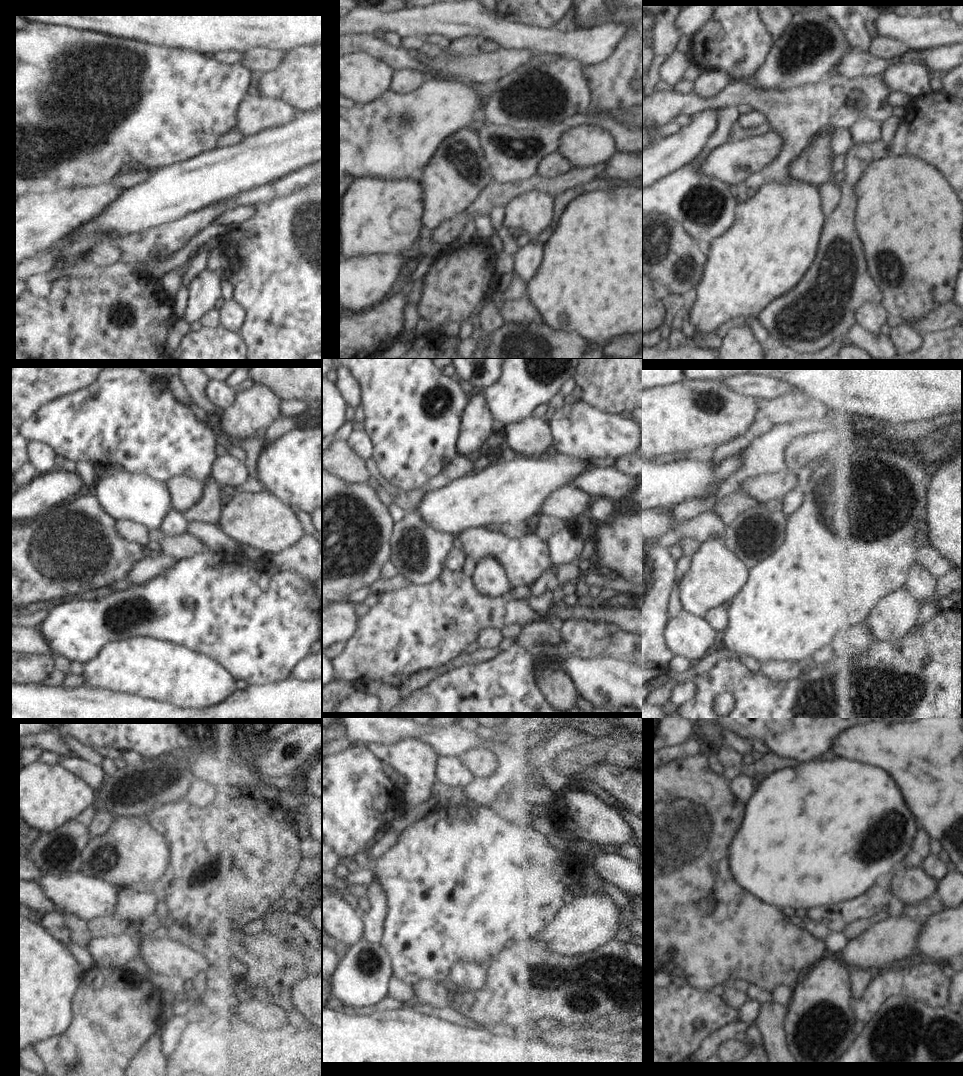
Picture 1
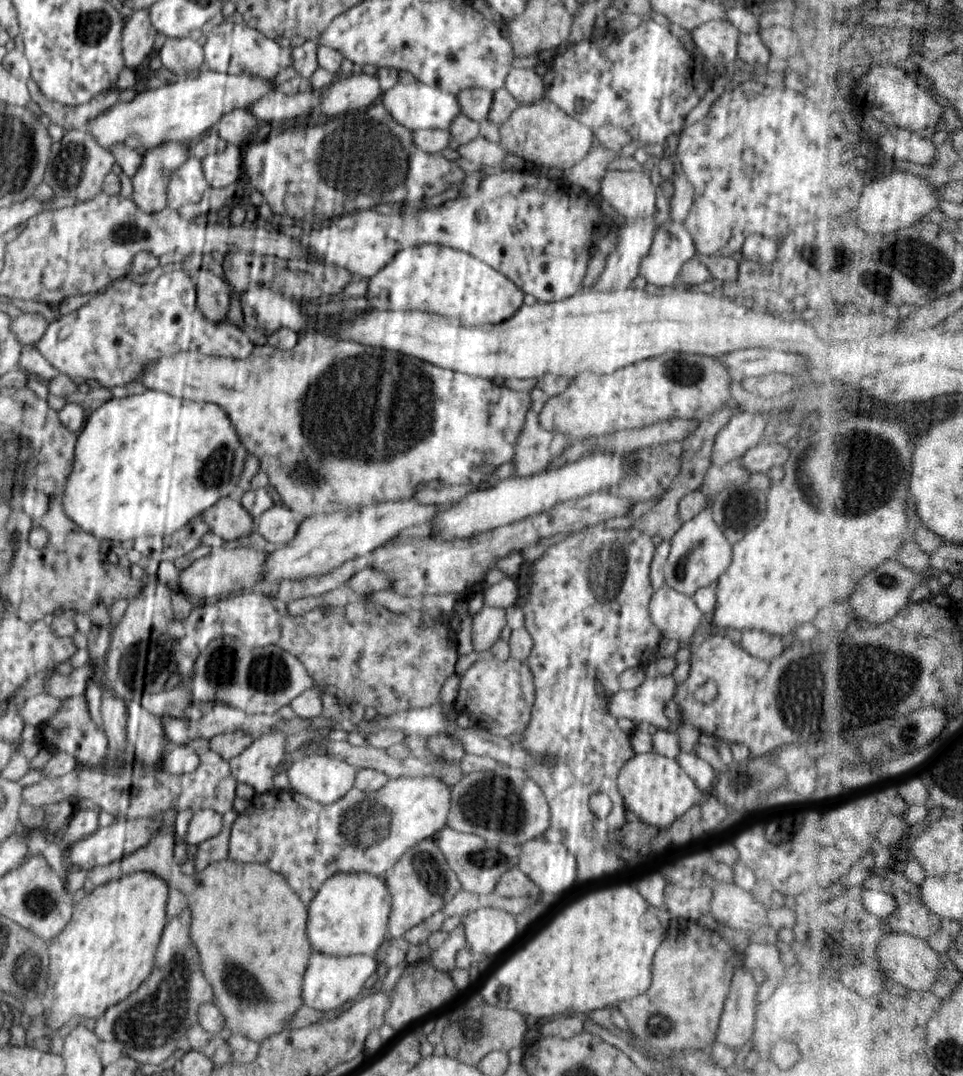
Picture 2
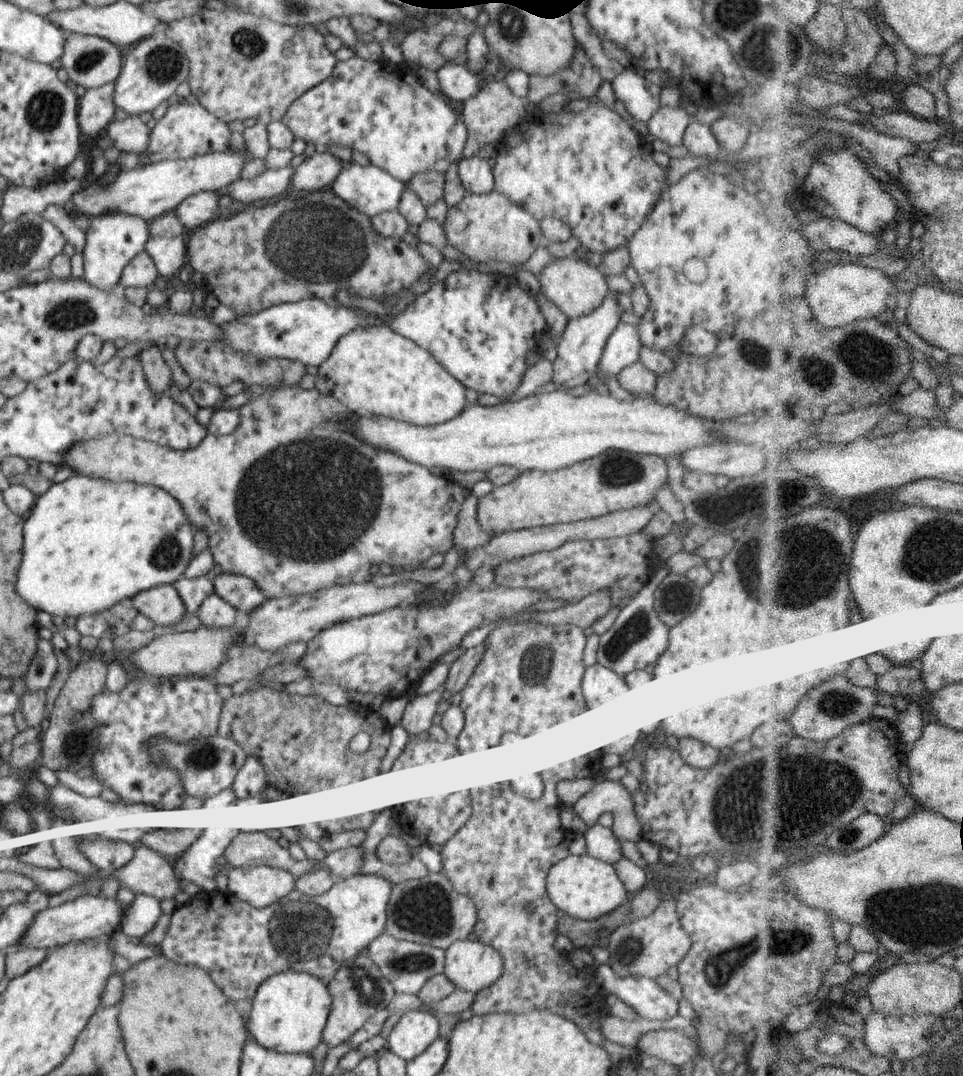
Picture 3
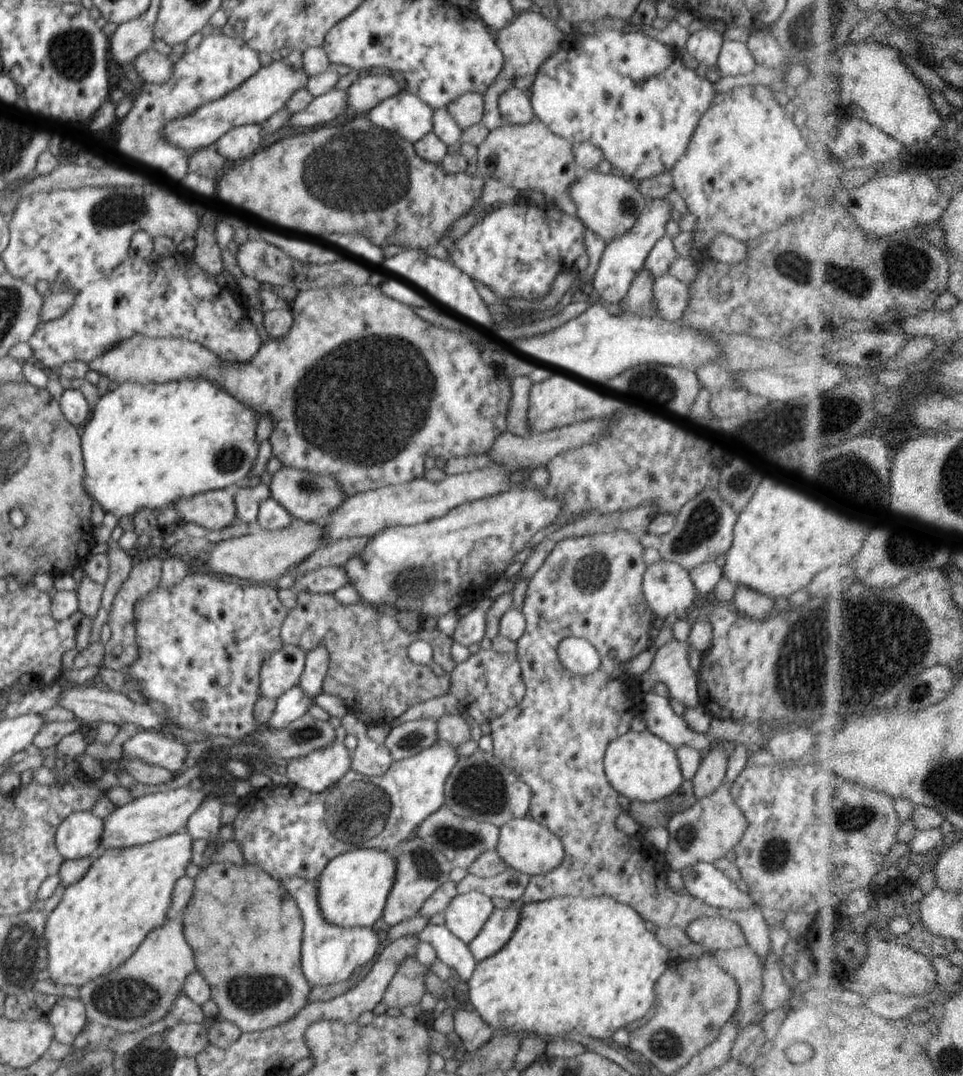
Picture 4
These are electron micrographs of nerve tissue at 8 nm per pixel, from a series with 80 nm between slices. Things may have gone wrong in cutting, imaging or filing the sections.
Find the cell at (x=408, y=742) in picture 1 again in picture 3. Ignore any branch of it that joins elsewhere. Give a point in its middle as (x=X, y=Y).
(x=669, y=124)

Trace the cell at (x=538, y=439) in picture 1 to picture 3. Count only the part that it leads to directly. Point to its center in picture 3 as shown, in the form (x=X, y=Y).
(x=132, y=136)

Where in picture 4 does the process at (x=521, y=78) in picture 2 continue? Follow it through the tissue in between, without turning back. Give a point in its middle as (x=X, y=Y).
(x=515, y=108)

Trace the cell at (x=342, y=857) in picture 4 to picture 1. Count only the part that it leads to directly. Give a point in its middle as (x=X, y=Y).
(x=380, y=217)

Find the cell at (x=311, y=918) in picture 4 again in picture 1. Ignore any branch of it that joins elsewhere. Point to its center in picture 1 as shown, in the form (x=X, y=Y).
(x=359, y=282)

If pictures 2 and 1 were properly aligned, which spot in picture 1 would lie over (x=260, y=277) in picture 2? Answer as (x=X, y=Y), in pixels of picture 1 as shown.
(x=601, y=653)

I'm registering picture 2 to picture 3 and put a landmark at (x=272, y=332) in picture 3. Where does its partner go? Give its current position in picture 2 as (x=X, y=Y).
(x=321, y=249)

